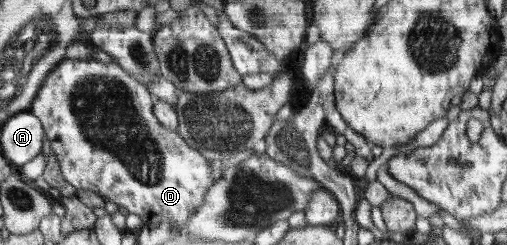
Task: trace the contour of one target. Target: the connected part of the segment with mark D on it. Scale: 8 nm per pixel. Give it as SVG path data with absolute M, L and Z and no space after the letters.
M64 59L54 71L48 75L40 89L39 95L36 96L30 111L40 117L42 124L47 132L47 137L51 143L55 157L61 168L62 175L67 182L70 182L76 189L92 190L98 192L106 200L116 205L126 208L130 213L138 214L142 217L143 223L150 226L158 226L166 221L178 222L178 225L186 226L188 219L200 209L200 206L206 203L206 193L208 189L218 181L218 172L213 171L209 161L200 154L200 147L188 144L188 141L176 130L166 128L155 115L155 98L142 81L136 79L132 73L128 73L122 65L118 63L102 63L98 60L84 59Z

